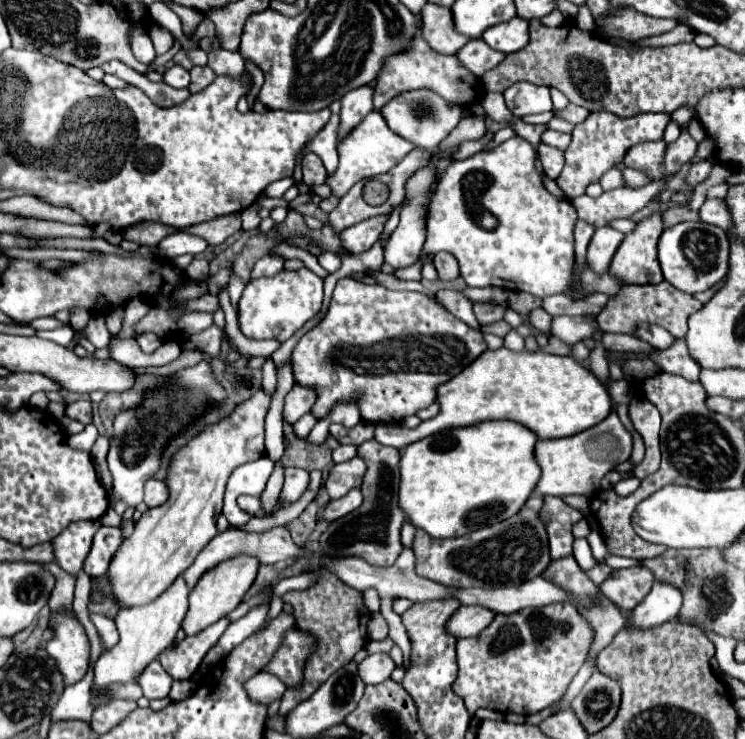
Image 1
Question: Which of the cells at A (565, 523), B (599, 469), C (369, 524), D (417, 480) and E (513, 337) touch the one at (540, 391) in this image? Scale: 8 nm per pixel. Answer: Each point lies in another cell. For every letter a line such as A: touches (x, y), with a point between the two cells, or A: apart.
A: apart
B: touches (579, 432)
C: touches (386, 445)
D: touches (475, 424)
E: touches (513, 350)

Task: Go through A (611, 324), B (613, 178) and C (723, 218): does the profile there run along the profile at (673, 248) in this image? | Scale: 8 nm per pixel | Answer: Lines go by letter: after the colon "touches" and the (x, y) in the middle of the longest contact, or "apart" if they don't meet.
A: touches (675, 286)
B: apart
C: touches (715, 224)

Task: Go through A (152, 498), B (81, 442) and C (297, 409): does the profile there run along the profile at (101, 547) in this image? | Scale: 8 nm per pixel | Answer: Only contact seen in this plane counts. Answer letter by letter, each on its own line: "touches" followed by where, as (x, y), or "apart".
A: apart
B: apart
C: apart

